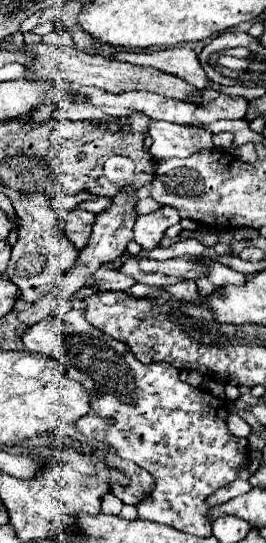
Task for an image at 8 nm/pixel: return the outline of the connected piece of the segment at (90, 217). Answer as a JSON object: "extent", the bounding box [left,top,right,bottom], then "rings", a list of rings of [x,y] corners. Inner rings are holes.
{"extent":[61,210,95,250],"rings":[[[71,210],[61,224],[61,236],[73,244],[75,250],[83,250],[89,244],[95,214],[87,210]]]}

